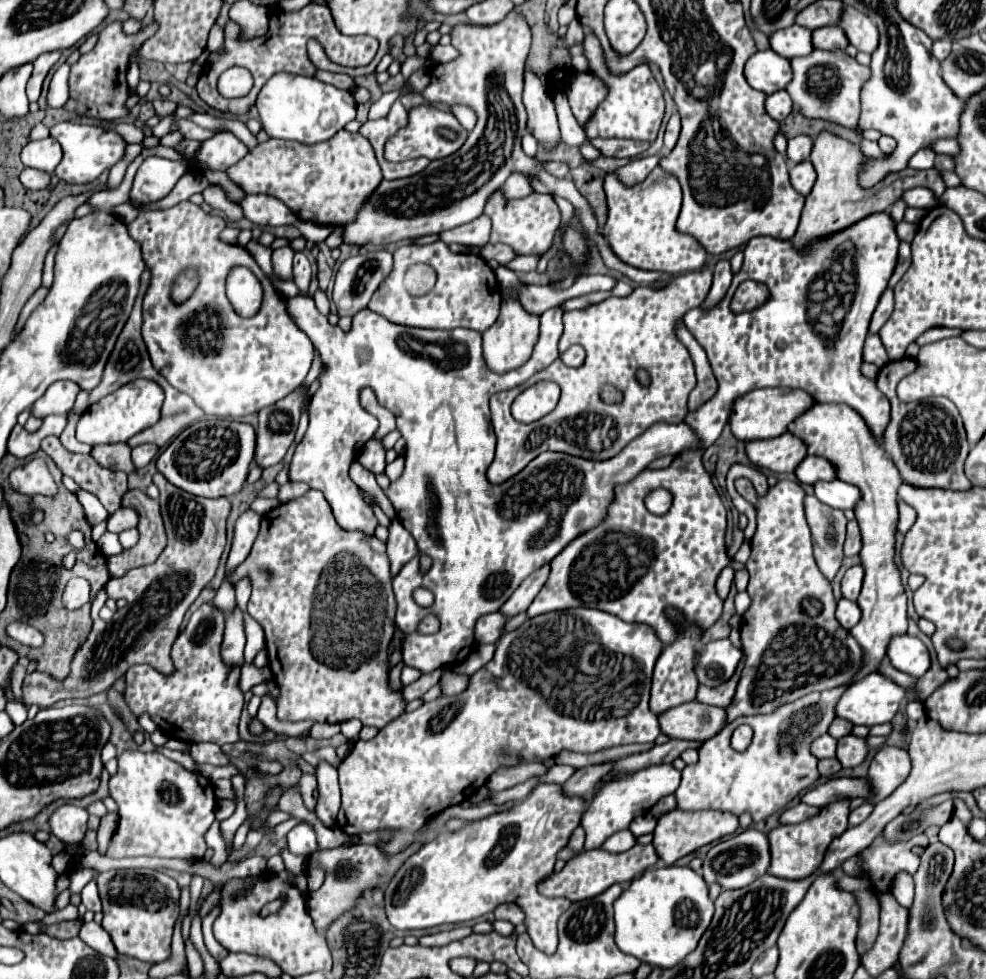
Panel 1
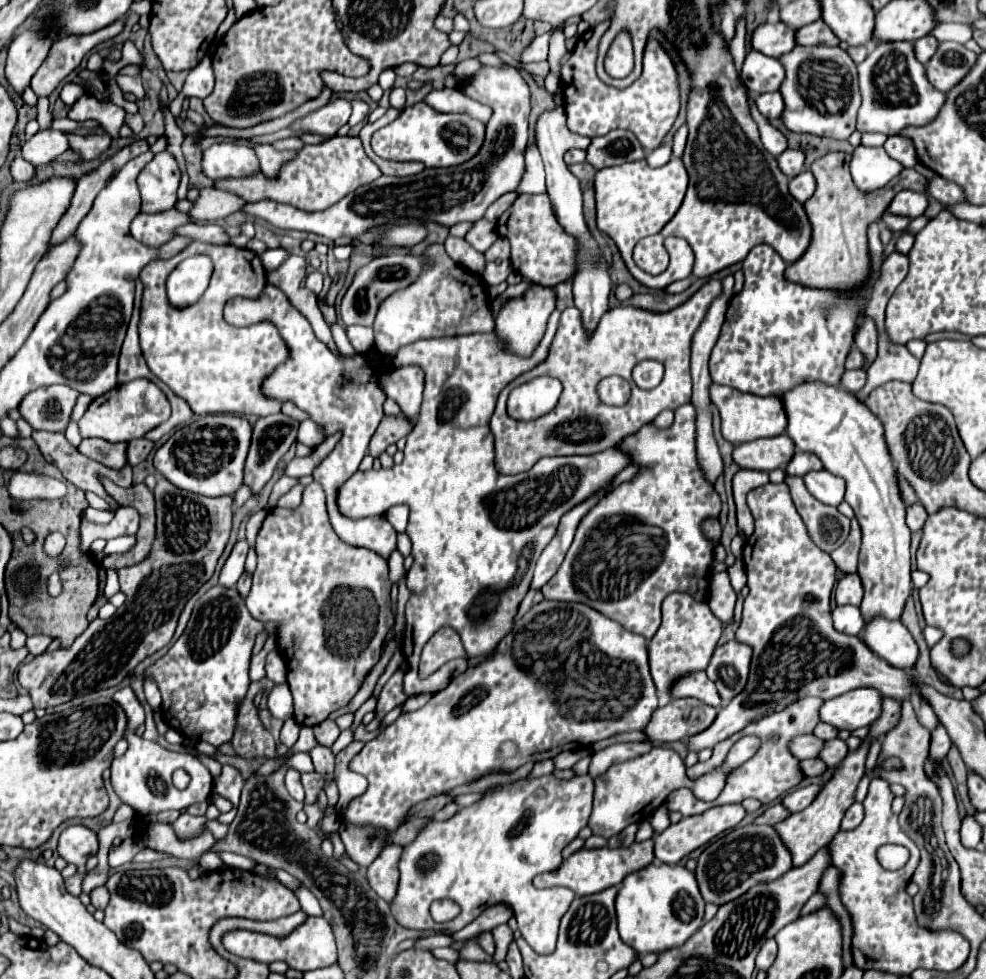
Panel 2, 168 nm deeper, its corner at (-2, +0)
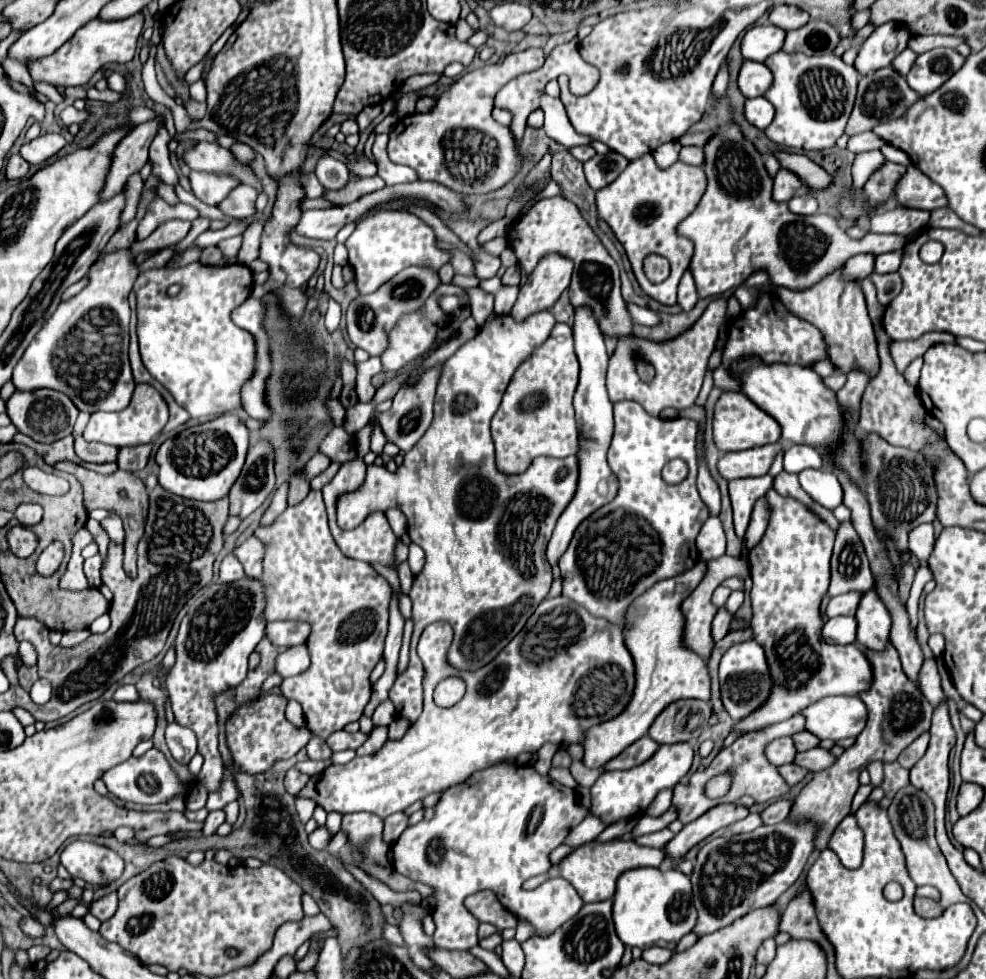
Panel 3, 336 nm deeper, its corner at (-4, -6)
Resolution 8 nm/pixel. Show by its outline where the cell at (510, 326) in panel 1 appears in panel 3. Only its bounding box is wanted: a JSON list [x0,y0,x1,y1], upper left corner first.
[510,254,574,320]

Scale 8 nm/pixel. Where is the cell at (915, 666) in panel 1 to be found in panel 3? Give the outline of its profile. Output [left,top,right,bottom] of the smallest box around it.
[856,592,890,650]

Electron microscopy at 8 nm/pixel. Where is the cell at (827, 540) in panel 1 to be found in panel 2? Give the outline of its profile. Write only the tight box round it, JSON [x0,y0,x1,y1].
[786,476,850,554]

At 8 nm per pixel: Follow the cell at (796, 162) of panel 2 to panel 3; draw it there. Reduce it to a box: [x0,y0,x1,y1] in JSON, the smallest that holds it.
[772,170,802,202]

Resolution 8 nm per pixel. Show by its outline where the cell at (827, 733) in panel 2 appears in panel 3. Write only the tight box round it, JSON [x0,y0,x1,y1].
[792,730,820,750]

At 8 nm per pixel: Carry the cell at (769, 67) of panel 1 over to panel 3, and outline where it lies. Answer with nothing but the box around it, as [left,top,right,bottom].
[738,60,772,98]

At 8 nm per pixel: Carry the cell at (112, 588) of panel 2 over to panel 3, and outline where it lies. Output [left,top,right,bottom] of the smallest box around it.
[102,510,124,542]

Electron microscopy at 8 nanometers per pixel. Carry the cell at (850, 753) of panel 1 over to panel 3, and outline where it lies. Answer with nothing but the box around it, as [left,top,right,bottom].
[794,748,836,772]

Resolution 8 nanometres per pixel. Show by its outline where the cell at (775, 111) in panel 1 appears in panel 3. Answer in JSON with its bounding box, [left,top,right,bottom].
[744,96,774,130]

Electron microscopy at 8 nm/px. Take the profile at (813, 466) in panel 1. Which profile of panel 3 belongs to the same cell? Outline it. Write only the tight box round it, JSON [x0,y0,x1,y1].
[784,444,822,474]

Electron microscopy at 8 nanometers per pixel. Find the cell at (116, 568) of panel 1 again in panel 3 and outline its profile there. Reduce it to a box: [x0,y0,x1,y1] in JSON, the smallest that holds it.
[52,460,148,578]

